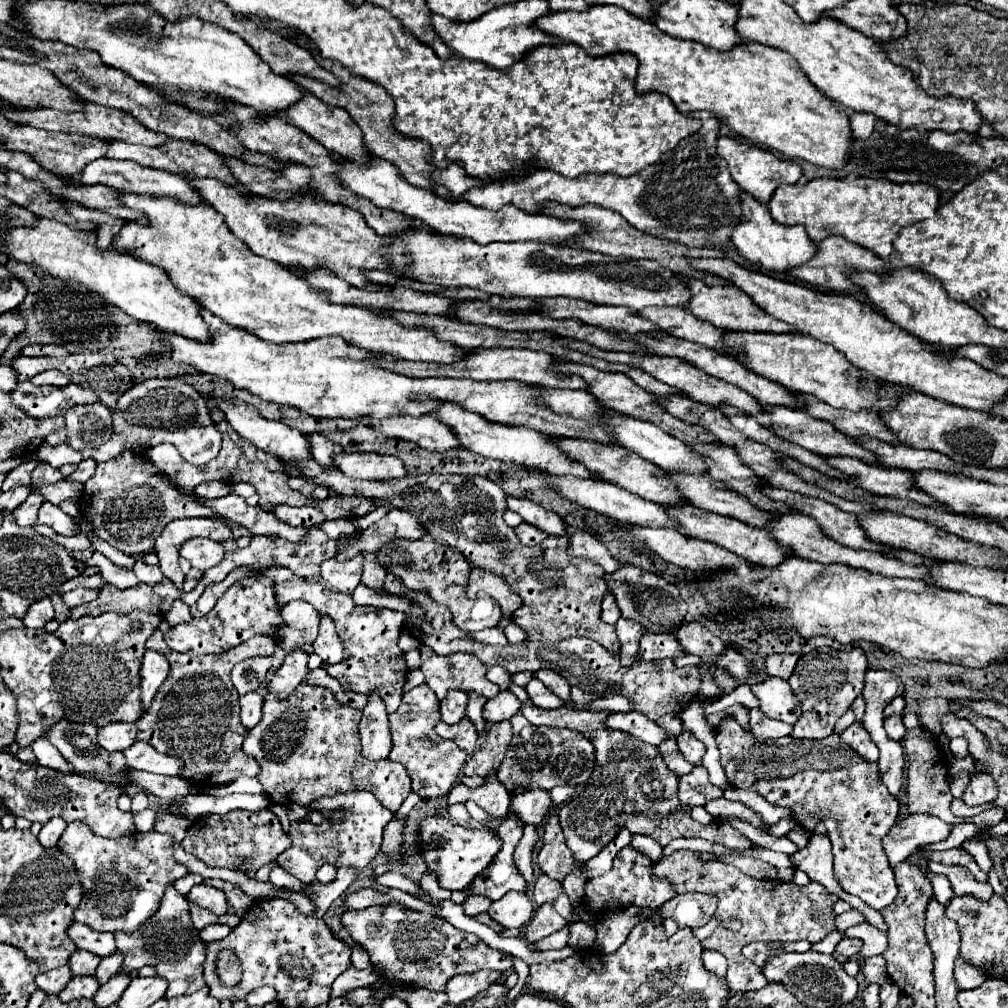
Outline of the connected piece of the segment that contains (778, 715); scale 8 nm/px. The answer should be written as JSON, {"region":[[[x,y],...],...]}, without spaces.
{"region":[[[768,676],[762,682],[750,684],[750,690],[760,700],[760,710],[774,720],[782,720],[786,724],[794,724],[800,716],[800,702],[792,694],[792,688],[786,680]]]}

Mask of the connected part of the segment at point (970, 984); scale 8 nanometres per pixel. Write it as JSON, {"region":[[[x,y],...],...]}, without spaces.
{"region":[[[958,958],[954,978],[956,978],[956,984],[960,990],[972,990],[972,988],[978,988],[986,980],[986,974],[982,970],[966,964],[962,958]]]}

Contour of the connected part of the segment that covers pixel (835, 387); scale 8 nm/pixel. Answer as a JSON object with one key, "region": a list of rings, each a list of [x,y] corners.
{"region":[[[724,332],[724,348],[730,356],[740,360],[748,370],[780,382],[784,388],[800,394],[812,394],[834,408],[846,410],[872,410],[890,408],[894,398],[876,398],[868,390],[858,390],[858,382],[866,378],[862,370],[852,366],[844,354],[840,354],[830,344],[824,344],[808,334],[752,334],[752,332]]]}

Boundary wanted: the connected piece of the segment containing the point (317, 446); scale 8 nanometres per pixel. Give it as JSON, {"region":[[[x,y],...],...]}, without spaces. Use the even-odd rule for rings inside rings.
{"region":[[[312,432],[312,434],[310,434],[310,450],[312,450],[314,460],[316,460],[320,466],[324,466],[326,470],[328,470],[328,468],[336,468],[336,464],[332,462],[332,454],[338,452],[338,446],[336,446],[334,442],[330,442],[330,440],[322,438],[320,434]]]}

